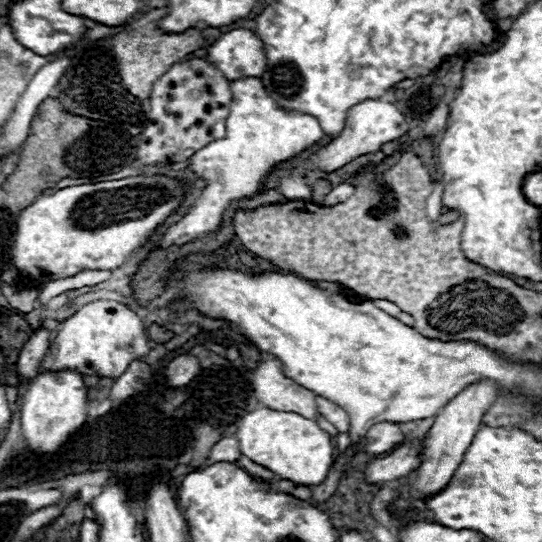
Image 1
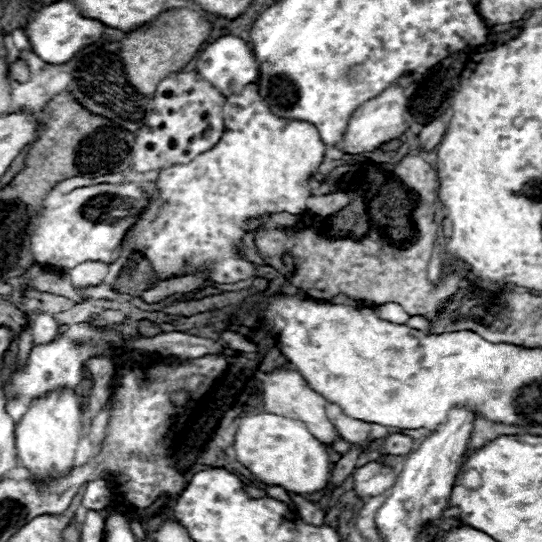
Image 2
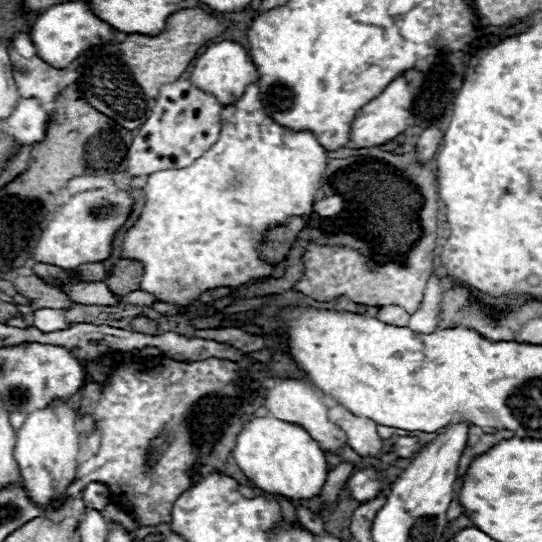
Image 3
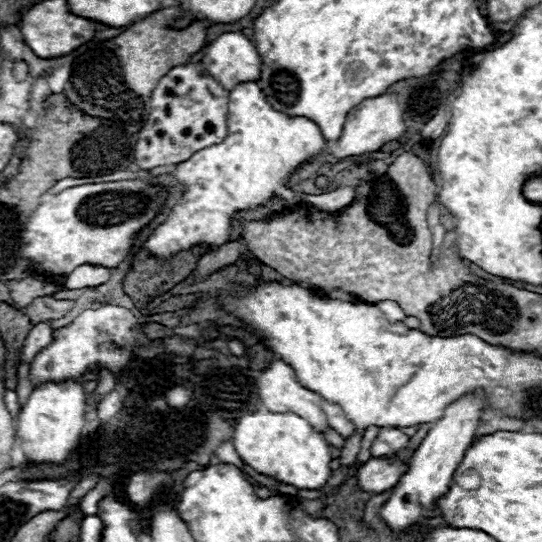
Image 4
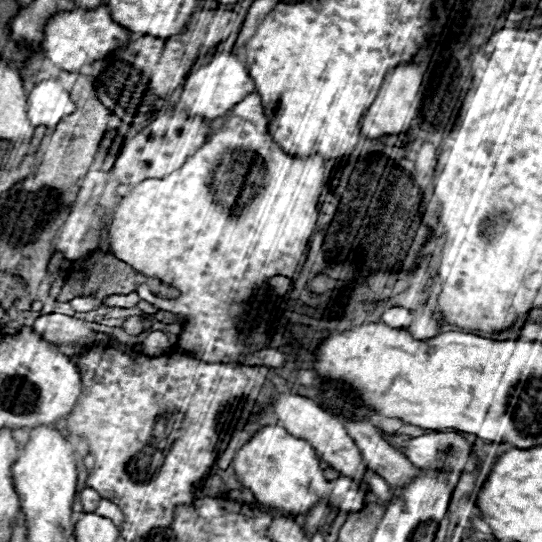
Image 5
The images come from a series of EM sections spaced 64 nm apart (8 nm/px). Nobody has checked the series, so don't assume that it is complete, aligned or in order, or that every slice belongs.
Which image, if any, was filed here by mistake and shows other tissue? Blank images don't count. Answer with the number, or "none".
none

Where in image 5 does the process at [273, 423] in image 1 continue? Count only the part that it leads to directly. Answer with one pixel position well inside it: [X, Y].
[283, 471]

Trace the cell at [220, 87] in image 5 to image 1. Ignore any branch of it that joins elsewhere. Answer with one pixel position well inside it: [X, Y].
[239, 54]

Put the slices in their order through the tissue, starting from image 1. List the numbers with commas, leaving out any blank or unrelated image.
1, 4, 2, 3, 5

